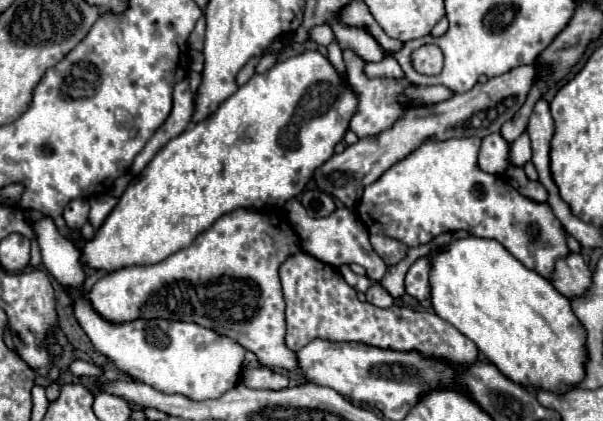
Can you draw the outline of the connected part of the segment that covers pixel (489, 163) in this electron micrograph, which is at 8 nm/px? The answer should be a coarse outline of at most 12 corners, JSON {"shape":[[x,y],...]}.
{"shape":[[501,134],[481,142],[479,168],[503,174],[509,166],[509,144]]}

